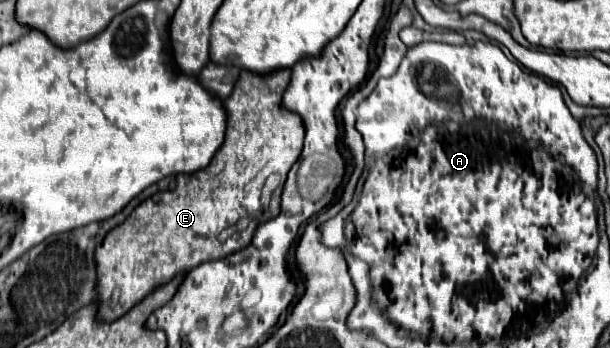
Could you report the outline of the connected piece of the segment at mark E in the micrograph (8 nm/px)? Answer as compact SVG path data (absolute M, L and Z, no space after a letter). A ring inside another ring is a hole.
M279 70L263 78L251 72L241 72L231 96L223 100L223 108L227 110L227 130L221 148L213 156L213 162L207 168L197 170L193 174L179 174L175 190L159 192L157 194L159 200L147 200L143 204L145 212L141 212L141 204L139 204L131 212L131 216L123 224L115 226L95 248L93 258L95 258L97 278L95 278L93 304L99 304L97 306L99 322L111 322L121 318L139 300L151 294L151 290L163 286L163 282L169 282L171 278L189 272L203 262L219 260L237 250L247 248L257 224L279 214L281 186L271 194L267 206L263 206L261 202L261 190L267 176L271 174L279 174L281 182L285 182L287 172L299 160L303 148L303 136L305 136L301 118L281 106L281 96L289 84L289 78L291 78L291 70Z

